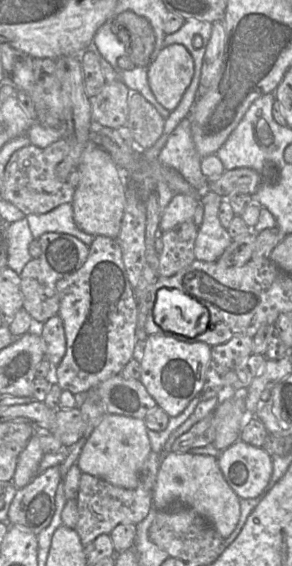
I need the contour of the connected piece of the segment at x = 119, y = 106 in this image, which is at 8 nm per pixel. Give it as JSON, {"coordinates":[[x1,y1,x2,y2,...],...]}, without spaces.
{"coordinates":[[119,79,106,83,97,95,90,98,91,118,94,125,110,129,126,125,130,91]]}

